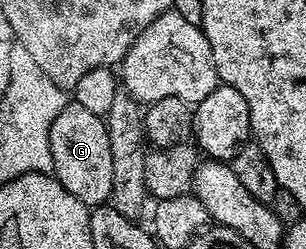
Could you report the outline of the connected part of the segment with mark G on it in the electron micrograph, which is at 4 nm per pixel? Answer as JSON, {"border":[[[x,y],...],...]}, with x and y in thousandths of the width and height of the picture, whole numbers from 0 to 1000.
{"border":[[[245,402],[176,466],[176,498],[163,498],[163,627],[170,631],[170,699],[255,803],[268,803],[291,835],[343,823],[363,787],[363,727],[369,719],[369,647],[363,639],[359,546],[350,538],[350,498],[330,462],[268,434]]]}

